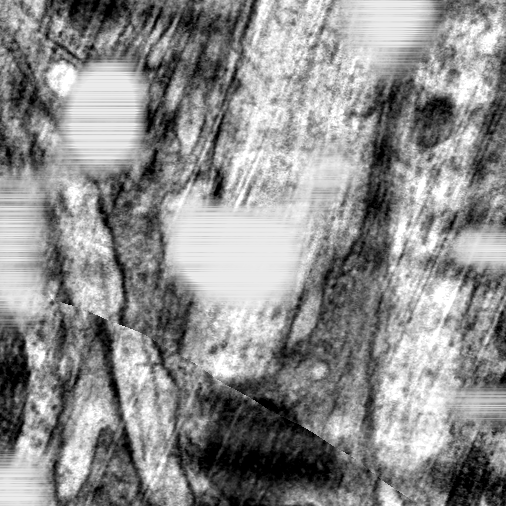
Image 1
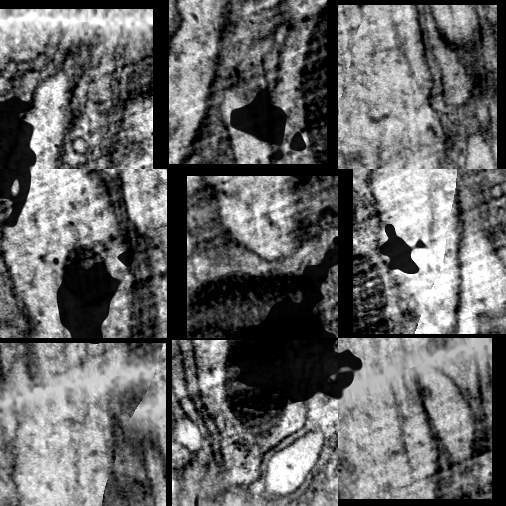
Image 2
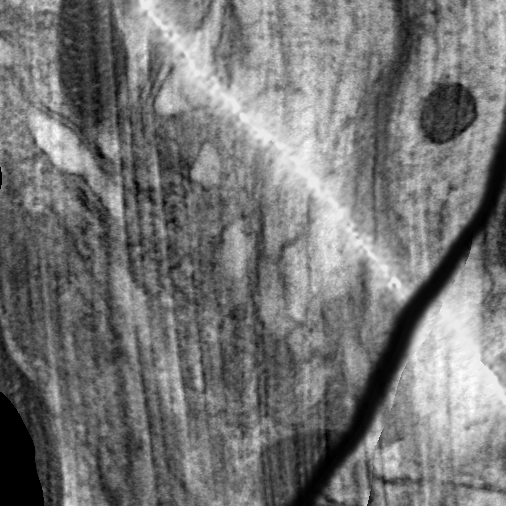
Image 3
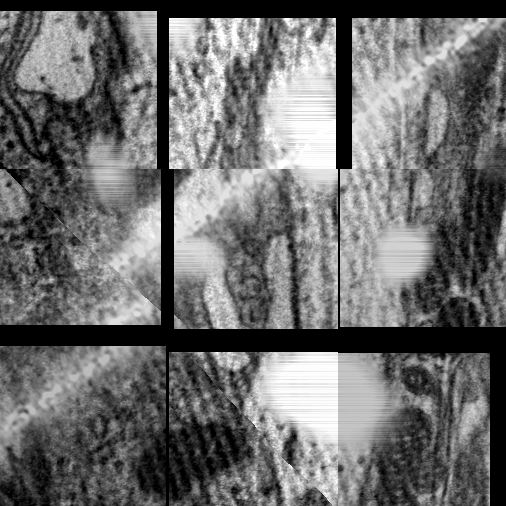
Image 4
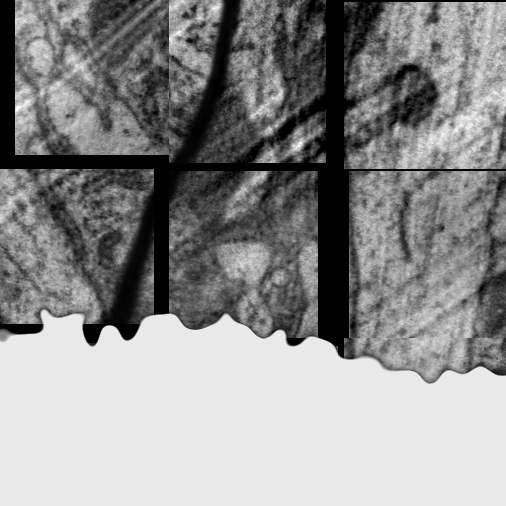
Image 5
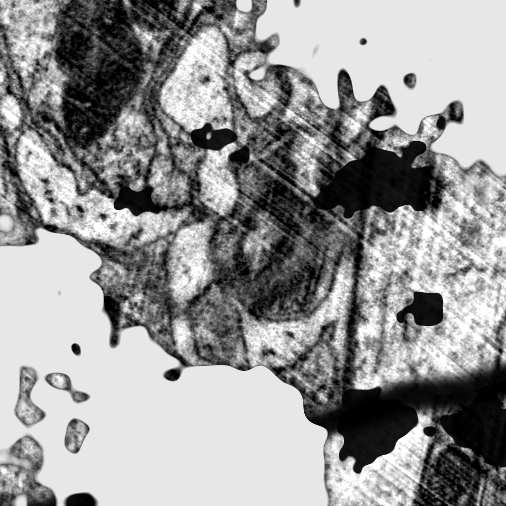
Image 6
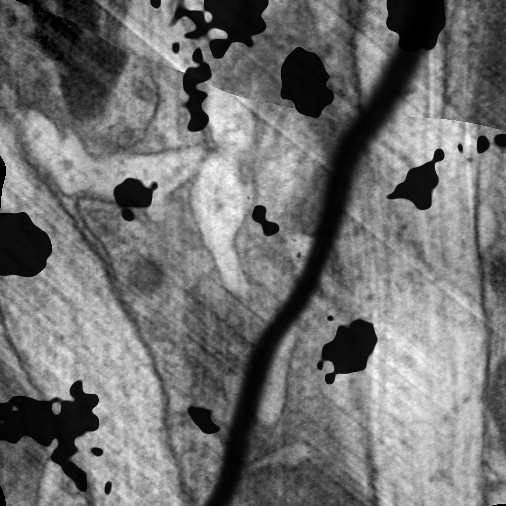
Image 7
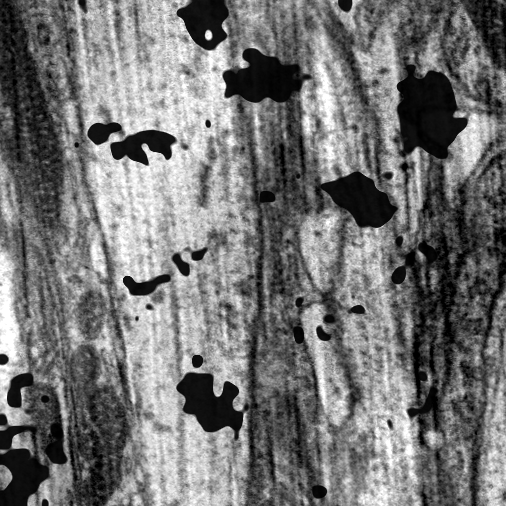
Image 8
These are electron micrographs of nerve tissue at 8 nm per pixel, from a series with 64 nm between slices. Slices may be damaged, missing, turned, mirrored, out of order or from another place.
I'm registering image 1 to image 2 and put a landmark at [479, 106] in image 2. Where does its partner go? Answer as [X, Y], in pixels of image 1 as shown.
[194, 60]

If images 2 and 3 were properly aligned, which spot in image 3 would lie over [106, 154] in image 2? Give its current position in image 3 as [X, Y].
[63, 332]

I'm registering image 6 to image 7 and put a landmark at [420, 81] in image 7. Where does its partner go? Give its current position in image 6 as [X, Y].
[496, 259]

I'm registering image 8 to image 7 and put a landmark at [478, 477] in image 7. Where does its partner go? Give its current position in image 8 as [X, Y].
[150, 495]

